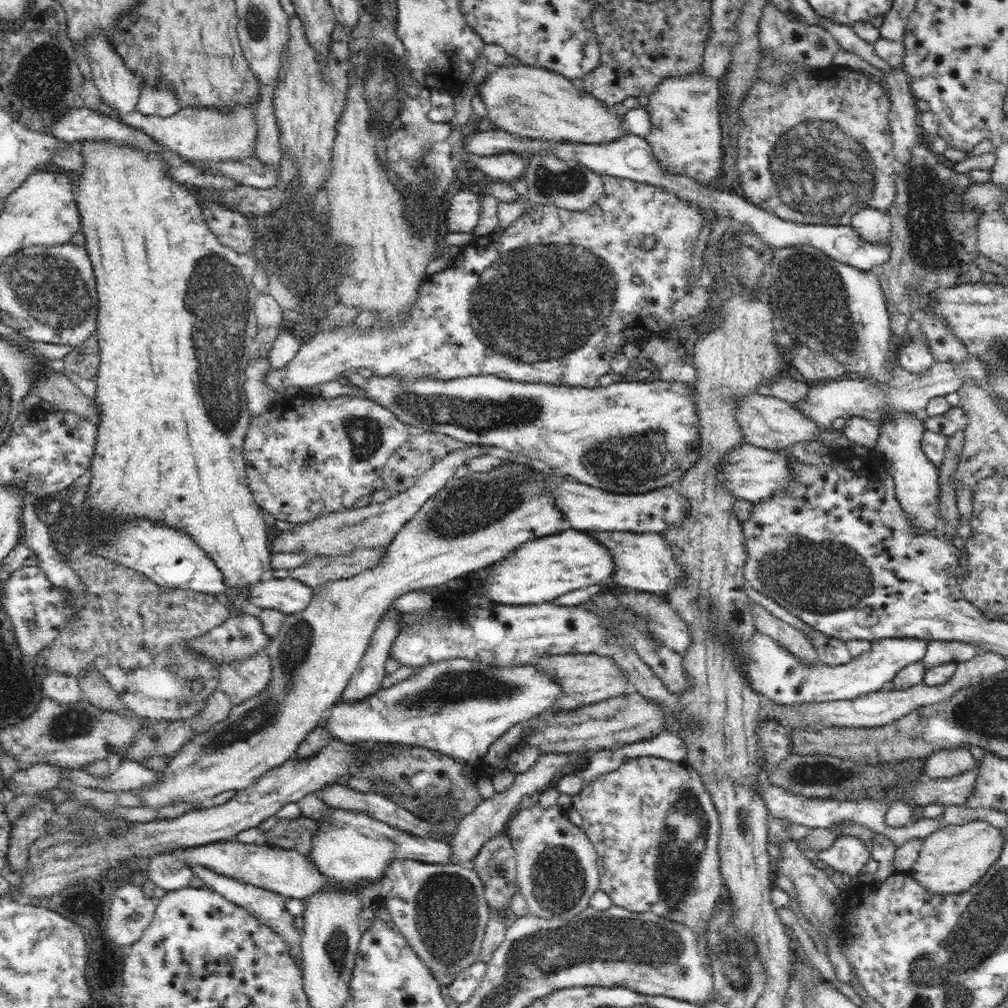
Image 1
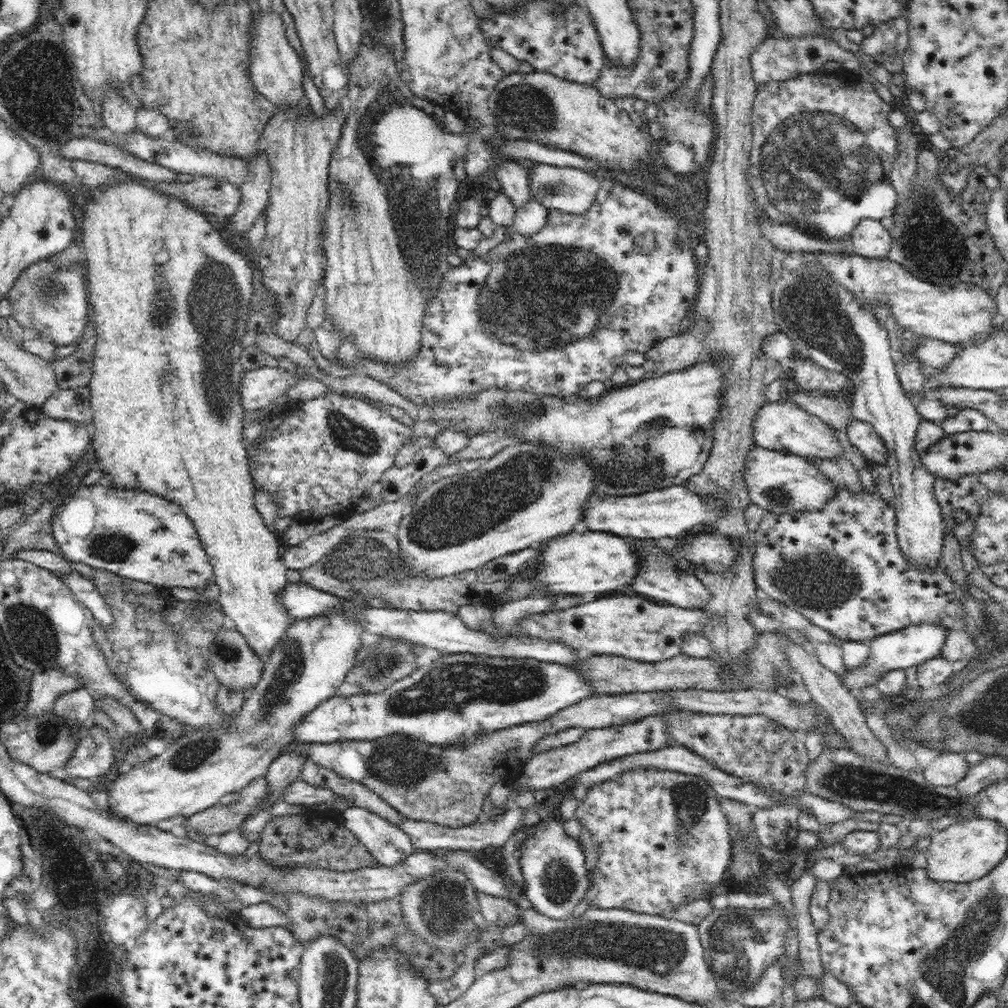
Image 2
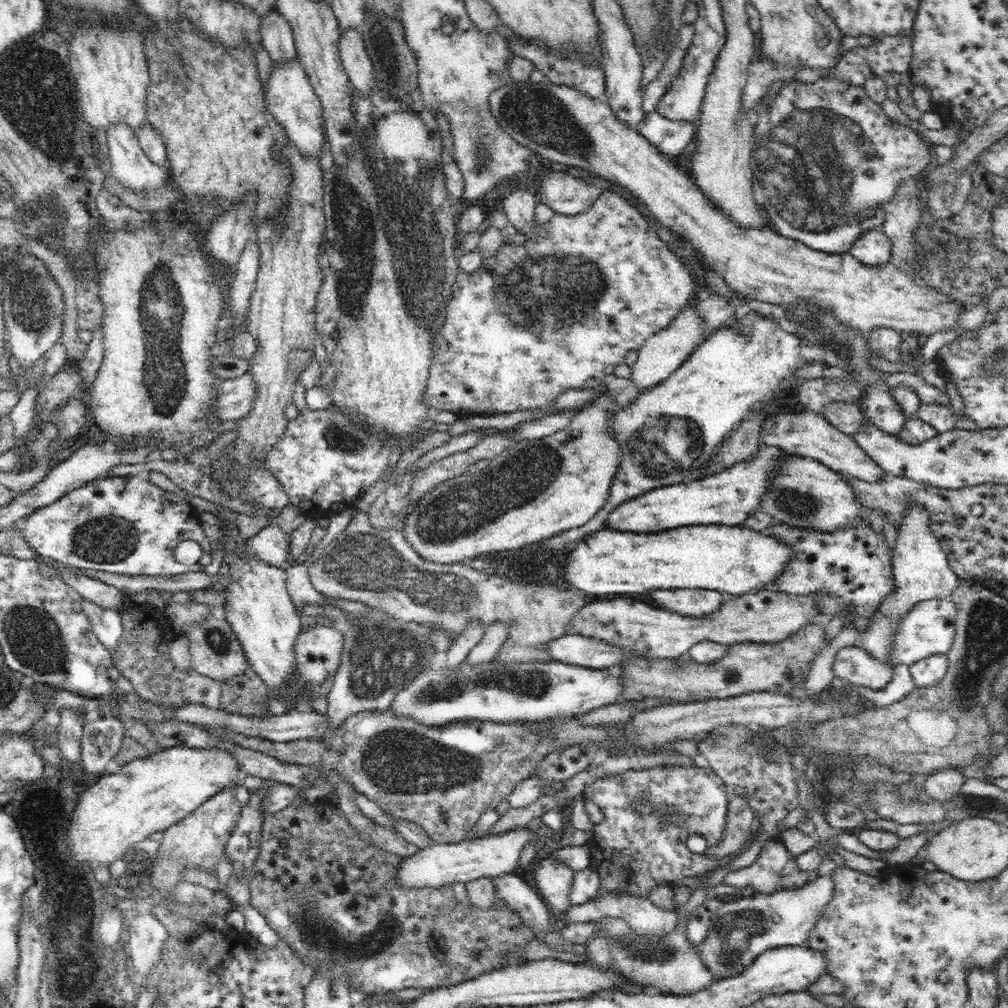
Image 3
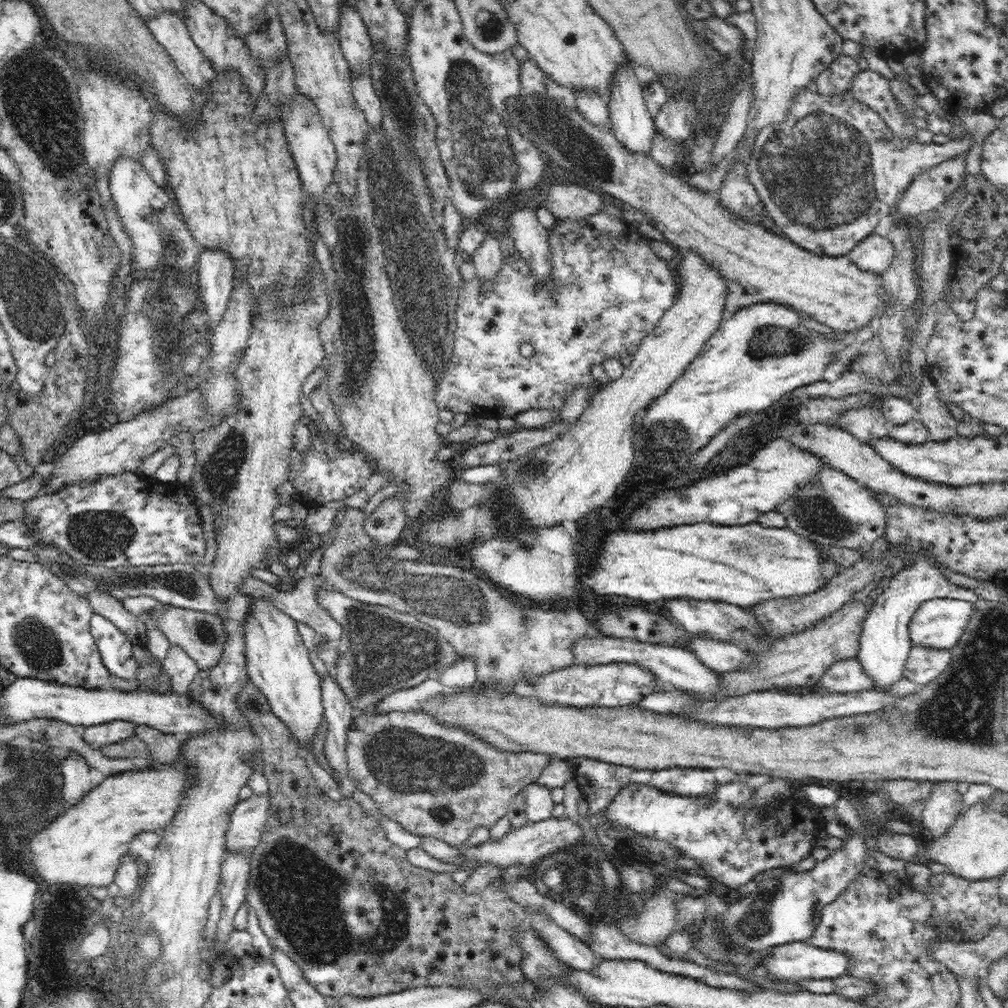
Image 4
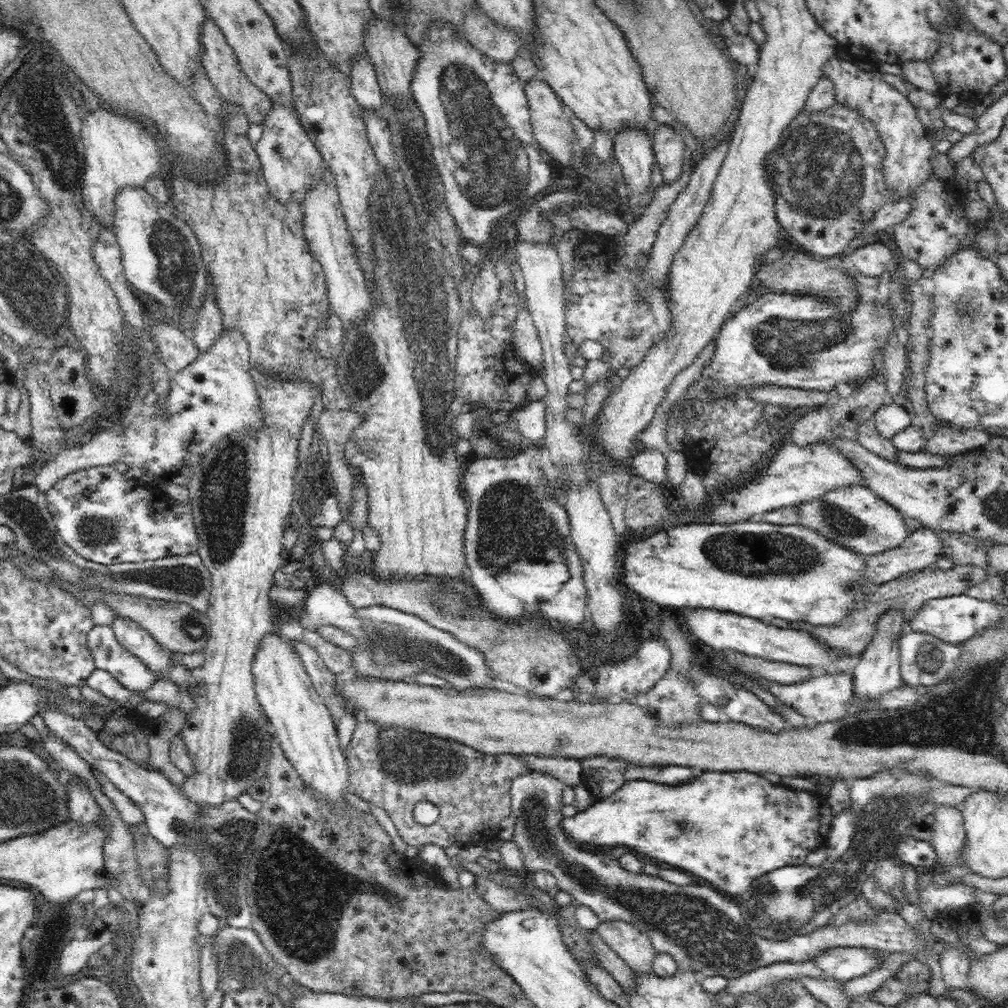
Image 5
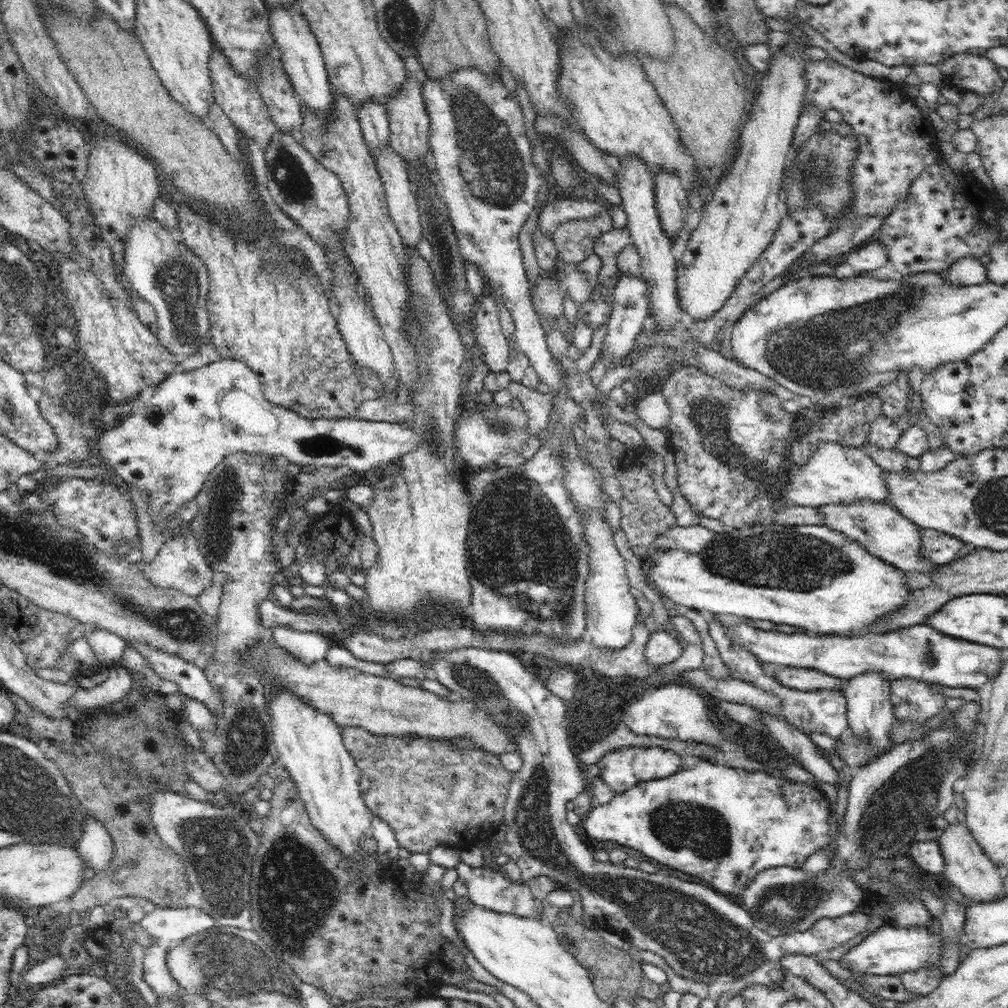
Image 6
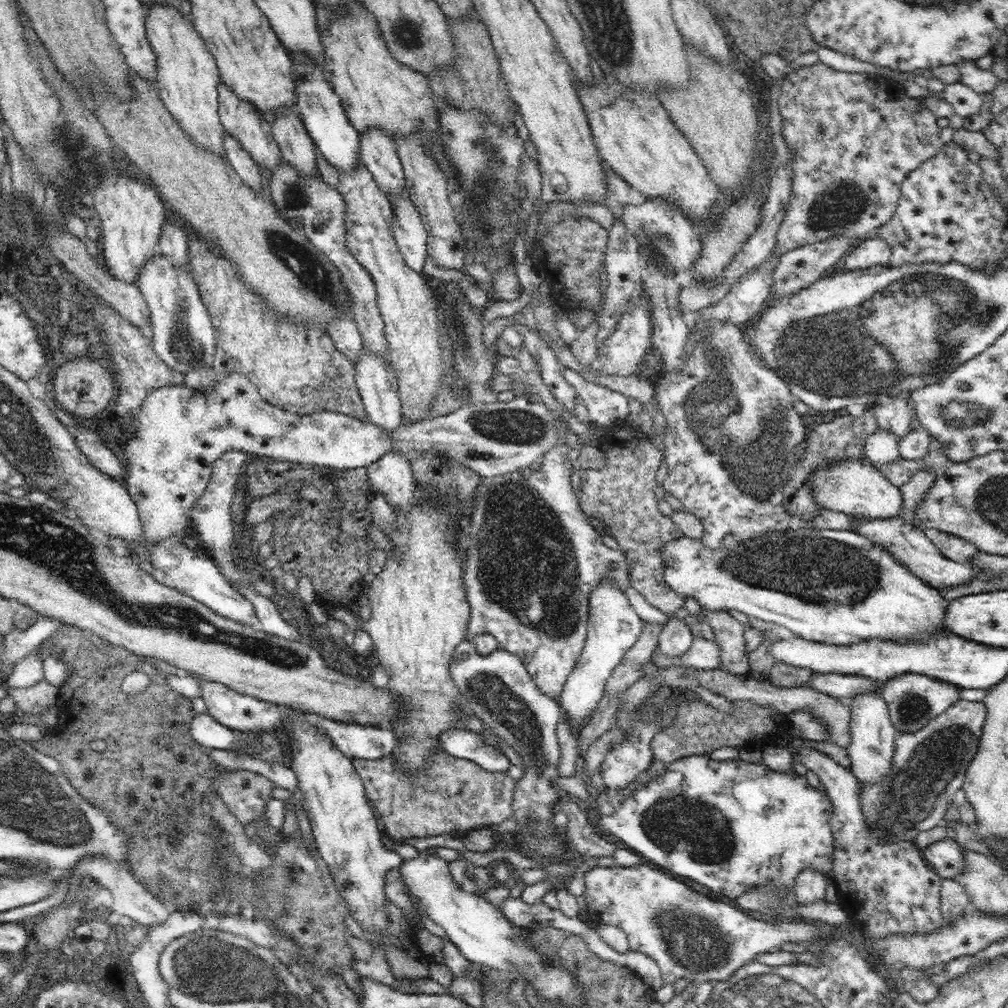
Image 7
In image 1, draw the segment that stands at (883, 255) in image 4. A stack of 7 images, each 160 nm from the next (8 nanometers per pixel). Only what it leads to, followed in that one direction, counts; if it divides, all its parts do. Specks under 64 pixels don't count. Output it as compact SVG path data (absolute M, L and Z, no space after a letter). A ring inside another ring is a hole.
M865 208L852 215L850 224L868 242L888 241L891 235L891 216L888 210Z

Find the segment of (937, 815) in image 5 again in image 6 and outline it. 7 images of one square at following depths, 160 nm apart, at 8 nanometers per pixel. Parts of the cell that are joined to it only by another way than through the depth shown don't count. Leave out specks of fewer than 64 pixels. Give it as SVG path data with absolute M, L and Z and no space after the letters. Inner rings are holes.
M948 823L948 827L937 838L938 849L942 855L942 873L950 884L956 885L960 892L975 901L994 901L1000 896L1002 886L1002 870L996 869L990 859L982 852L965 823Z

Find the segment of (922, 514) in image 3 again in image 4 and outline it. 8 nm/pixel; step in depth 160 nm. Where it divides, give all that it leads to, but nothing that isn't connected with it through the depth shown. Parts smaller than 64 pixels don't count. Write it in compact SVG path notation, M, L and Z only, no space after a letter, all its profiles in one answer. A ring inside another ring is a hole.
M916 552L914 558L910 560L903 560L902 553L898 556L898 562L896 562L895 574L890 578L884 588L883 594L880 594L878 598L871 604L858 632L859 640L859 659L863 662L864 669L868 670L868 673L874 677L876 681L876 688L880 686L888 686L903 676L905 663L909 658L909 654L912 649L910 641L908 641L908 624L910 624L910 618L924 602L930 600L936 600L938 598L952 598L960 601L976 601L979 597L975 595L973 590L965 589L958 584L954 584L936 564L936 557L932 555L928 556L926 552Z

